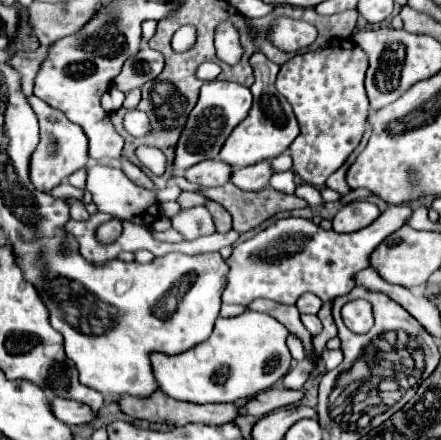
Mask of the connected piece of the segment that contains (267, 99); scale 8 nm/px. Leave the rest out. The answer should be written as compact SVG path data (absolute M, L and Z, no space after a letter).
M255 53L251 57L251 65L255 71L255 83L251 85L253 93L253 107L249 115L233 129L233 133L227 137L225 145L221 147L221 161L225 161L231 167L249 167L259 161L269 161L277 155L281 155L289 143L299 135L299 125L293 115L293 109L287 99L275 89L275 79L279 73L279 67L271 63L263 53Z

